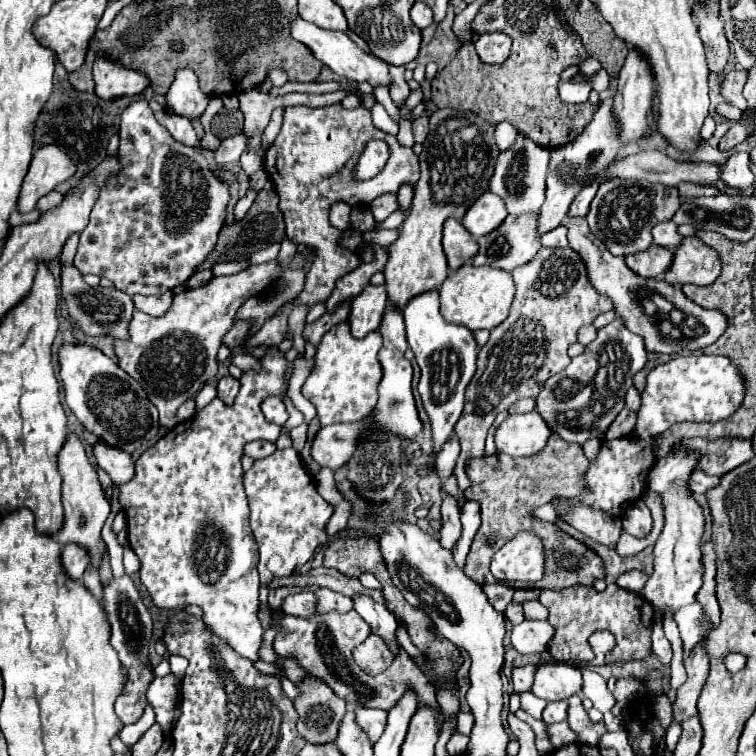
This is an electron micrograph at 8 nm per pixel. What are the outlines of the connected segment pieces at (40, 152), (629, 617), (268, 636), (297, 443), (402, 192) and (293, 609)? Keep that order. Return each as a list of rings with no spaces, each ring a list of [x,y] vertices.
[[[41,147],[33,153],[29,173],[23,179],[17,211],[29,213],[35,209],[37,201],[53,191],[59,183],[69,179],[75,173],[75,163],[69,163],[69,157],[59,147]]]
[[[607,585],[605,591],[595,591],[593,587],[569,587],[561,591],[541,591],[539,603],[549,609],[549,623],[555,627],[555,637],[549,643],[549,653],[557,661],[591,661],[593,651],[589,645],[589,635],[599,629],[607,629],[615,635],[617,647],[607,653],[605,661],[631,661],[643,659],[651,653],[651,623],[653,607],[639,595],[625,591],[617,585]]]
[[[267,631],[267,633],[265,633],[263,647],[261,647],[261,659],[267,661],[267,663],[273,663],[273,661],[277,659],[277,655],[275,655],[275,651],[273,651],[273,635],[275,635],[275,633]]]
[[[303,423],[303,425],[295,427],[295,429],[291,429],[291,431],[289,431],[289,437],[291,437],[291,441],[293,441],[293,447],[301,453],[301,449],[303,449],[303,445],[305,445],[305,441],[307,441],[307,425]]]
[[[402,185],[397,193],[398,204],[403,212],[406,212],[412,203],[414,197],[414,187],[411,185]]]
[[[303,591],[303,593],[295,593],[285,597],[283,607],[281,607],[287,615],[295,615],[295,617],[309,617],[317,613],[317,597],[313,591]]]

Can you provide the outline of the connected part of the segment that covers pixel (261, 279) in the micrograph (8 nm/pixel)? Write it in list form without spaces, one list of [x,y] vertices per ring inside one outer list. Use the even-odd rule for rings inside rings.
[[[269,261],[269,263],[261,263],[261,265],[251,265],[245,271],[235,273],[235,275],[213,277],[209,283],[205,283],[201,287],[187,289],[187,291],[175,295],[169,311],[161,317],[151,317],[147,313],[135,311],[133,319],[129,321],[129,329],[127,329],[129,339],[125,339],[125,341],[113,339],[113,349],[115,349],[115,355],[119,359],[117,365],[143,385],[143,389],[147,391],[147,399],[157,407],[159,421],[165,429],[171,429],[179,423],[177,421],[179,405],[183,401],[195,397],[201,391],[201,387],[217,375],[217,351],[221,347],[225,333],[233,327],[237,309],[249,297],[255,297],[261,291],[265,291],[275,279],[281,277],[281,273],[283,273],[283,267],[277,261]]]

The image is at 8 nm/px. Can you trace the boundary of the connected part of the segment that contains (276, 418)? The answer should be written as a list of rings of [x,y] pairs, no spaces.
[[[267,397],[267,399],[263,401],[261,409],[263,409],[267,421],[271,421],[271,423],[275,423],[275,425],[283,425],[283,423],[289,419],[287,409],[285,409],[281,397]]]

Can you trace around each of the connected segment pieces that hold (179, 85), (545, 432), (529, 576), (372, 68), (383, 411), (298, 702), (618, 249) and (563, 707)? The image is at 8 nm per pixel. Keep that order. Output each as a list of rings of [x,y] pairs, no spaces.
[[[181,69],[175,73],[175,81],[171,83],[171,89],[167,93],[169,109],[187,119],[201,117],[201,113],[207,109],[209,99],[211,95],[199,89],[199,79],[193,69]]]
[[[537,411],[523,415],[509,415],[497,429],[495,443],[499,453],[511,457],[531,457],[537,455],[553,431],[537,415]]]
[[[521,533],[495,553],[491,573],[499,581],[539,581],[543,577],[543,561],[541,539],[533,533]]]
[[[295,17],[293,23],[291,23],[291,37],[295,41],[301,41],[305,43],[311,53],[321,61],[325,63],[329,69],[333,69],[339,77],[345,77],[349,81],[369,81],[373,87],[377,83],[385,83],[389,85],[391,79],[389,79],[389,65],[369,53],[365,53],[363,49],[359,49],[343,31],[329,31],[329,29],[321,29],[313,23],[307,23],[303,21],[301,17]]]
[[[387,305],[381,325],[379,325],[381,337],[383,337],[383,347],[379,351],[379,363],[383,367],[383,379],[379,383],[379,401],[375,405],[373,411],[373,421],[377,423],[377,427],[381,427],[381,431],[395,431],[395,435],[401,435],[405,439],[413,439],[415,435],[421,433],[421,421],[415,409],[415,399],[411,393],[411,363],[403,357],[405,349],[407,349],[407,339],[405,339],[405,327],[403,327],[403,313],[393,307]]]
[[[287,657],[283,661],[285,665],[285,673],[287,677],[303,691],[303,695],[299,699],[295,699],[295,707],[297,707],[297,713],[299,713],[299,723],[297,723],[297,729],[301,731],[301,735],[309,741],[309,743],[329,743],[329,741],[335,741],[337,737],[337,727],[347,711],[347,703],[345,699],[339,699],[335,695],[335,691],[323,683],[319,677],[315,675],[309,675],[299,663],[297,659],[293,657]]]
[[[611,179],[599,187],[595,199],[591,201],[587,223],[593,235],[597,235],[597,239],[601,239],[603,245],[609,249],[609,253],[627,257],[631,253],[645,251],[653,243],[651,229],[657,223],[673,219],[679,205],[681,203],[679,203],[677,187],[665,187],[649,181]]]
[[[567,701],[549,703],[543,711],[543,721],[545,723],[557,723],[557,721],[563,721],[565,717],[567,717]]]

